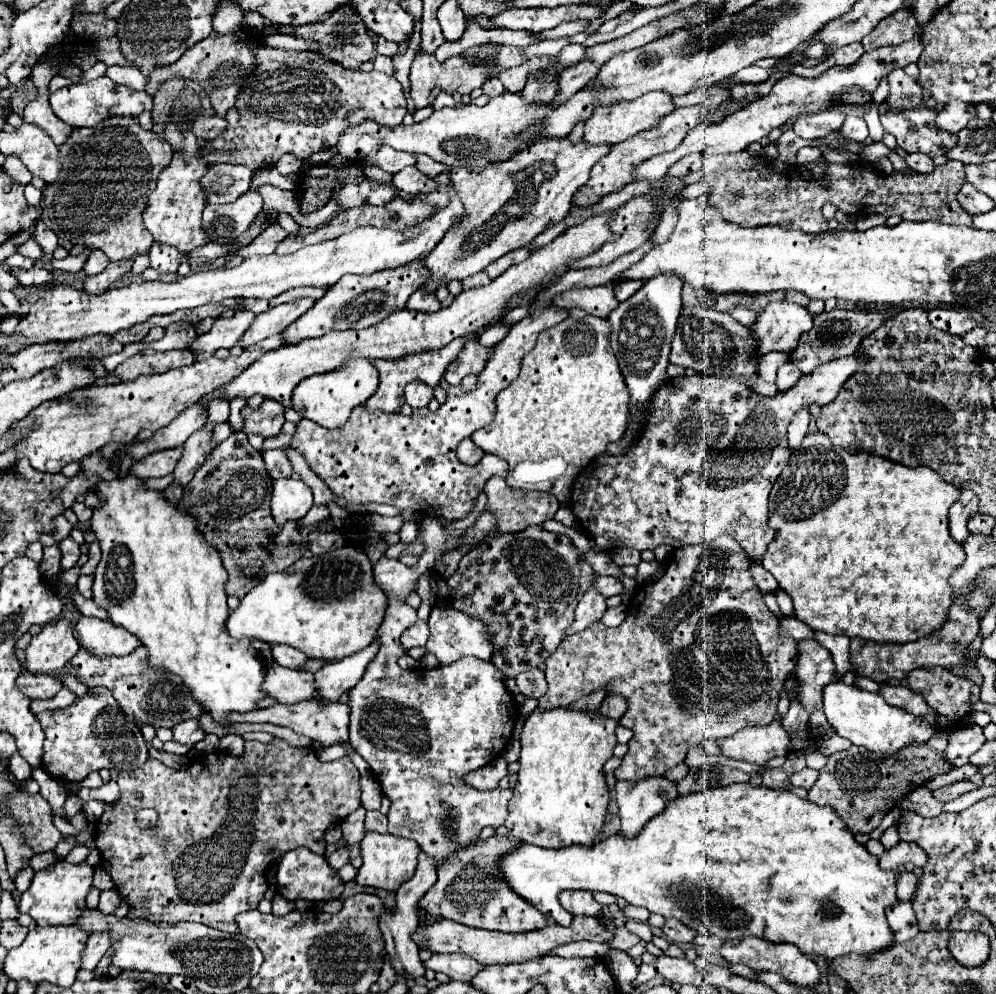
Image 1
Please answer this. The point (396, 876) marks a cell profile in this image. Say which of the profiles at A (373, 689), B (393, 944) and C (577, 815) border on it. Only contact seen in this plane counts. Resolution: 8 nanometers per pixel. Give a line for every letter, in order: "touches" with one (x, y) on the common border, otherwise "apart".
A: touches (405, 837)
B: touches (414, 872)
C: apart

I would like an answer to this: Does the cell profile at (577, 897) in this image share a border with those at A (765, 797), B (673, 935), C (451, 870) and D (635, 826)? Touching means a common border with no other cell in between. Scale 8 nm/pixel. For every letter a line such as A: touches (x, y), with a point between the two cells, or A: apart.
A: touches (569, 889)
B: apart
C: apart
D: apart

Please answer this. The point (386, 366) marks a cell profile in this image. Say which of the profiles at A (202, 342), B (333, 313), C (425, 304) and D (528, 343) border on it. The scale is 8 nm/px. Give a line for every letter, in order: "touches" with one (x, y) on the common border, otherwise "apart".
A: apart
B: apart
C: apart
D: touches (379, 411)

